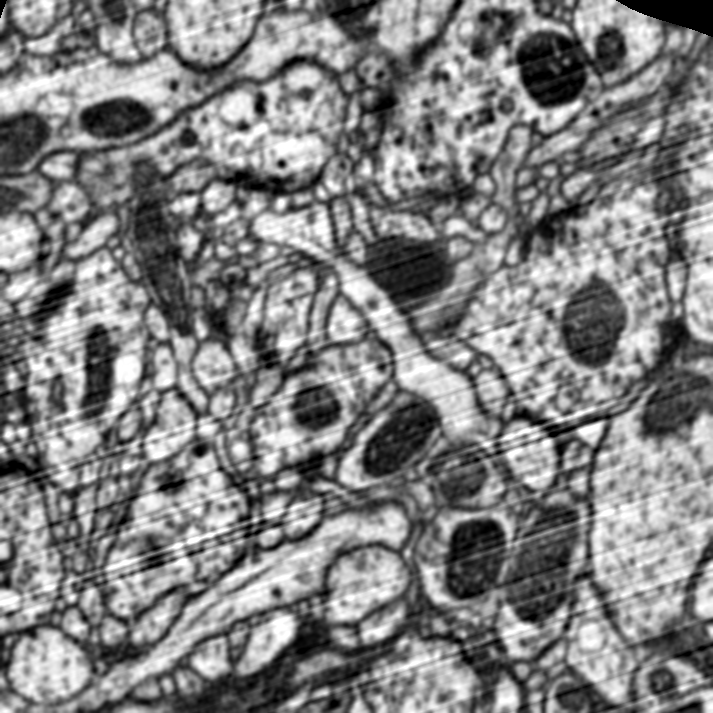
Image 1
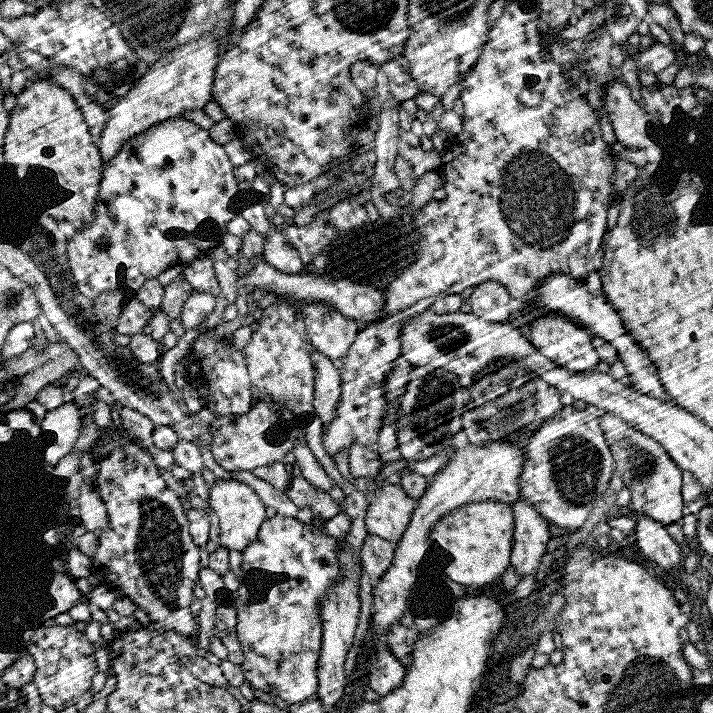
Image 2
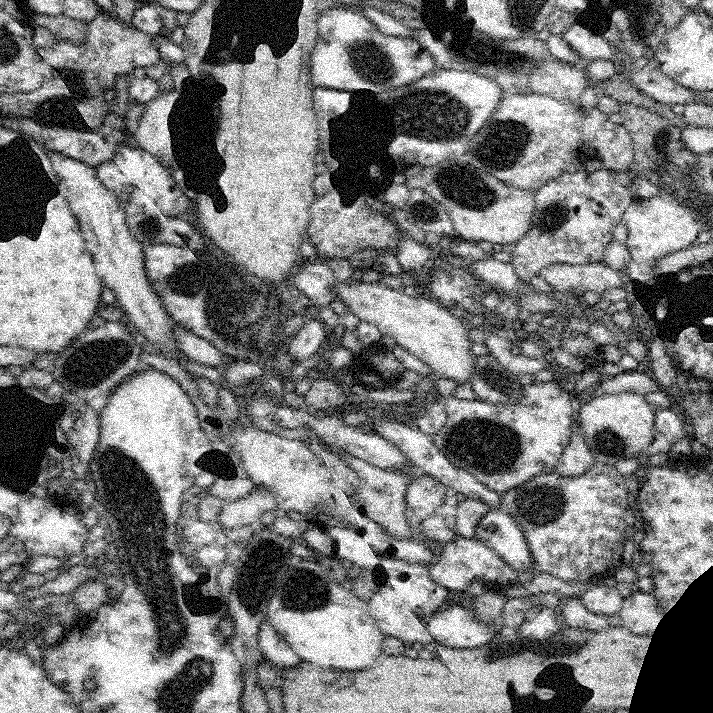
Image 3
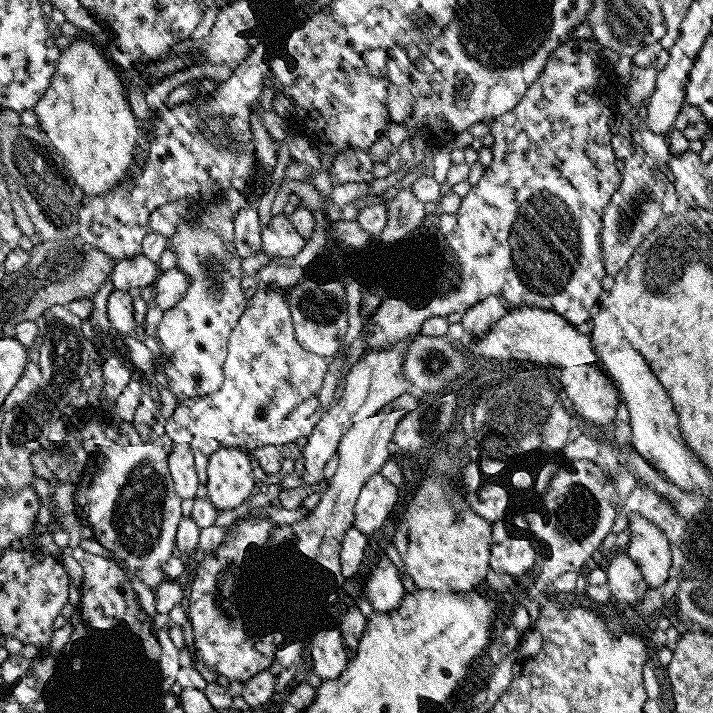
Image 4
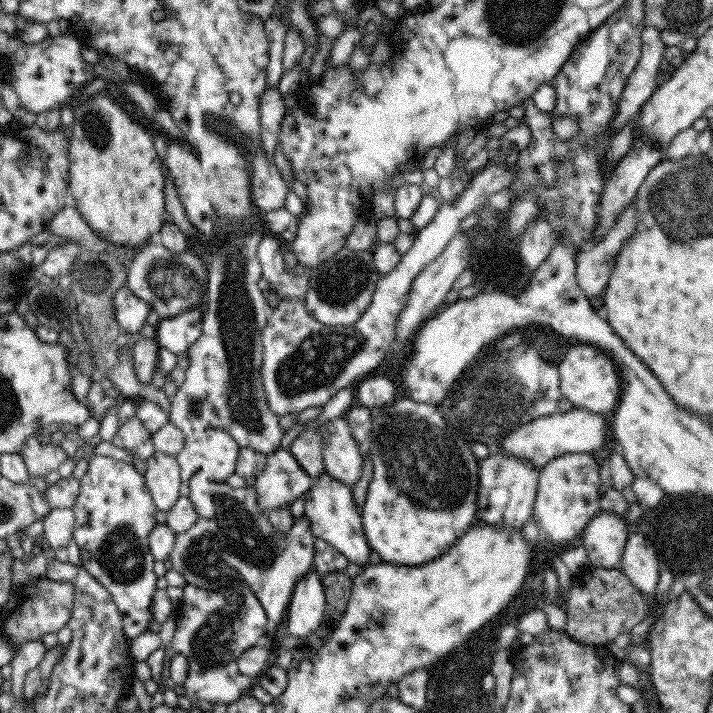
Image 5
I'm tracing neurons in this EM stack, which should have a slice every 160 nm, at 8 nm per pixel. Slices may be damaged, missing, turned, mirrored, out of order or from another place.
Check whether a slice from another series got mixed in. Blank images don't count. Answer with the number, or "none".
3

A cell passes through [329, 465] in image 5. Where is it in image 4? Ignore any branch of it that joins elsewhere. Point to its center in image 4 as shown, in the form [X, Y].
[376, 500]

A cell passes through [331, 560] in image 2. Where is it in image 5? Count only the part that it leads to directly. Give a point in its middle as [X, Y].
[224, 656]

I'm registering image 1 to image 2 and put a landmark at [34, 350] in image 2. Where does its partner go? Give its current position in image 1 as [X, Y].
[89, 177]

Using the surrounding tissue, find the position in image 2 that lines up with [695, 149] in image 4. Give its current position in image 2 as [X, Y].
[662, 75]

